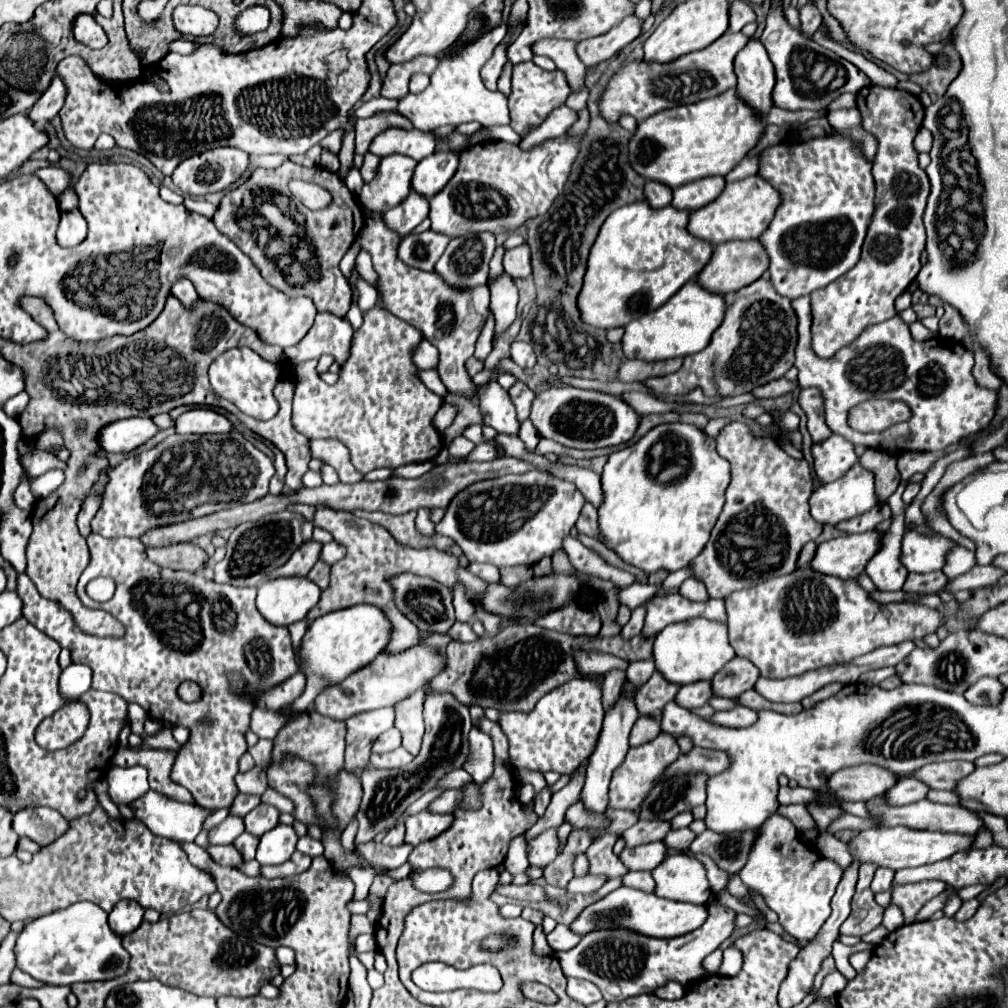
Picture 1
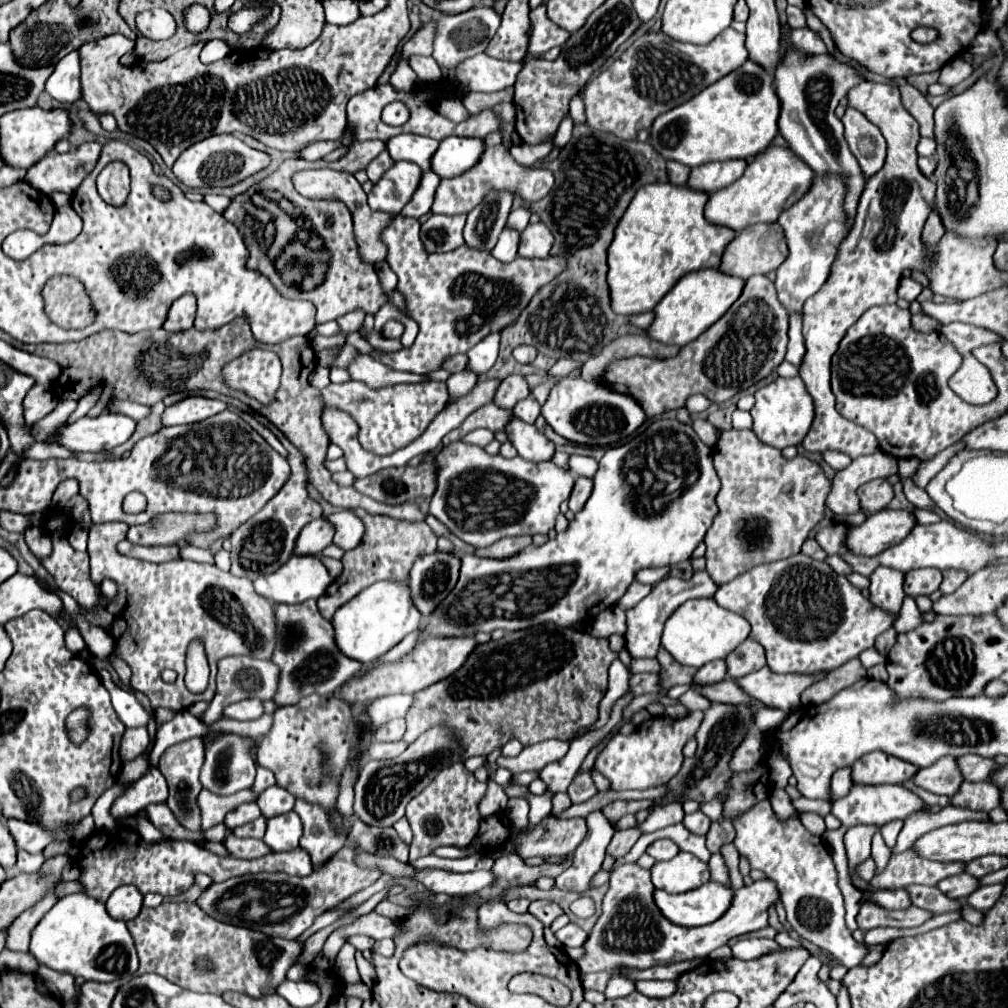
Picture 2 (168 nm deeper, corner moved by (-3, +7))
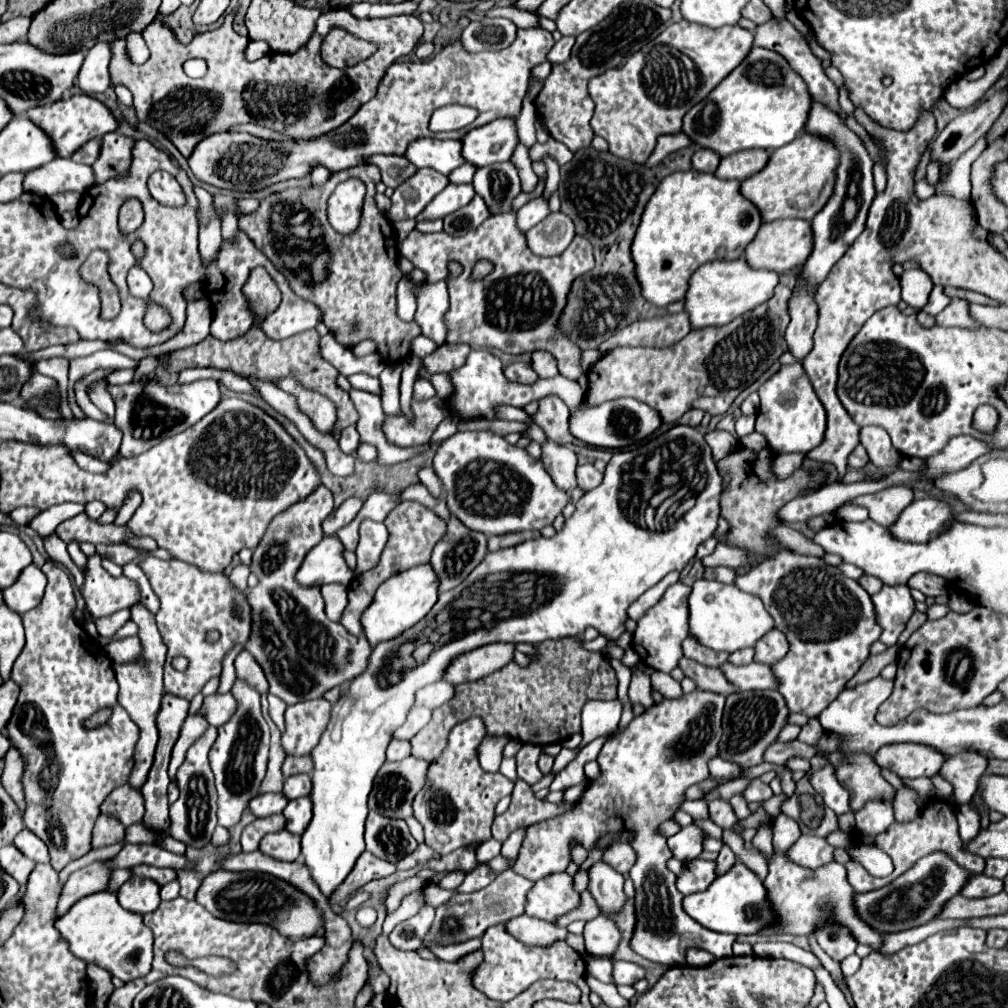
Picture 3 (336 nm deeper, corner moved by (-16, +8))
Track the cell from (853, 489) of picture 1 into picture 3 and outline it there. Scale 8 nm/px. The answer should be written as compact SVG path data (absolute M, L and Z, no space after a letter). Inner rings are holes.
M848 504L844 505L836 512L838 520L844 520L844 522L862 522L869 518L868 510L858 505Z

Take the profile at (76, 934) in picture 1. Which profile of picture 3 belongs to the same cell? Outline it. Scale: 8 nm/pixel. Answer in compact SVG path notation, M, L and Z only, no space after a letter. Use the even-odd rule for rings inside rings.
M96 892L82 900L78 900L58 922L56 928L60 930L62 938L68 940L70 950L74 956L82 960L96 962L98 966L112 972L112 976L130 982L134 978L146 976L152 964L152 930L142 922L140 914L124 910L118 900L116 892Z

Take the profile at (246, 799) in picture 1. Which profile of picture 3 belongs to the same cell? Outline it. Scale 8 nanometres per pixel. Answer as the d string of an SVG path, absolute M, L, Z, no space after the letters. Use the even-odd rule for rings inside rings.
M286 756L284 762L284 776L300 774L300 772L312 772L312 758L310 756Z

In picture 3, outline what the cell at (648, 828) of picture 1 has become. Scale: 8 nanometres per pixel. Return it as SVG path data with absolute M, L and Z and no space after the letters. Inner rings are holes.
M616 842L616 844L612 844L612 846L604 852L602 860L604 860L606 864L610 864L616 872L628 874L630 868L634 866L636 854L632 852L632 848L630 848L626 842Z

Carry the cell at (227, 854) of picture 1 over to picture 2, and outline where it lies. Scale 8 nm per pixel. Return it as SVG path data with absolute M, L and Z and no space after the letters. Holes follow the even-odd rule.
M233 833L223 841L225 849L239 859L257 859L263 857L267 851L271 853L271 849L267 849L267 845L263 845L261 839L239 839Z

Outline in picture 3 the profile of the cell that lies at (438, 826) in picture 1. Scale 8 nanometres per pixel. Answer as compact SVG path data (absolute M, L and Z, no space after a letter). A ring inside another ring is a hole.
M468 718L450 730L444 752L428 766L426 786L412 802L414 818L424 826L426 844L438 854L450 854L456 848L490 838L496 802L512 792L512 782L502 774L484 772L476 758L476 748L484 740L486 728L482 718Z

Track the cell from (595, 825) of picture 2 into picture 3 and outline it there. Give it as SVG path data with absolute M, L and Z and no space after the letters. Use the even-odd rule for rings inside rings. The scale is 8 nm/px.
M602 860L594 864L588 872L590 872L588 890L596 898L602 912L606 914L620 912L628 900L628 896L624 894L624 878L608 864L602 864Z

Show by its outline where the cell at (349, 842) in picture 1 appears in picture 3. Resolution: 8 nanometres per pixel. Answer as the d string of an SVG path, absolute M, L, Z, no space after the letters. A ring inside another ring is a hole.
M436 682L436 684L430 684L428 688L422 688L416 696L416 706L426 706L426 708L438 708L440 704L446 704L448 700L452 700L456 694L454 690L454 684L448 684L448 682Z

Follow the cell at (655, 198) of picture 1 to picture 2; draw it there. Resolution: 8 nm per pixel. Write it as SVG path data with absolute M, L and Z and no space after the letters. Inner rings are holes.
M675 161L667 163L667 175L669 175L669 183L673 185L685 185L687 177L689 177L691 169L683 169L683 165L675 165Z

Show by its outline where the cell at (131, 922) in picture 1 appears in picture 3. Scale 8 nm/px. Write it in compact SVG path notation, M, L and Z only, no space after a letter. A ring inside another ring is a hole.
M132 876L118 890L118 902L122 908L136 914L148 914L160 904L160 886L150 878Z

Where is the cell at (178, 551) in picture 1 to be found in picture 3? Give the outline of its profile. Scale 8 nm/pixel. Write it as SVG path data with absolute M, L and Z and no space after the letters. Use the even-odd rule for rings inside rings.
M96 544L96 554L102 558L108 558L116 562L118 566L124 566L126 562L134 560L140 550L126 546L126 544Z

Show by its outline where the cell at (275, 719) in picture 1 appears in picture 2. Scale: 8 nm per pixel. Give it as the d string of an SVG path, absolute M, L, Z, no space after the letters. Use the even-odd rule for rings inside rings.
M245 699L235 705L229 705L223 711L223 717L237 719L237 721L247 721L247 719L259 719L263 715L263 701L259 699Z

